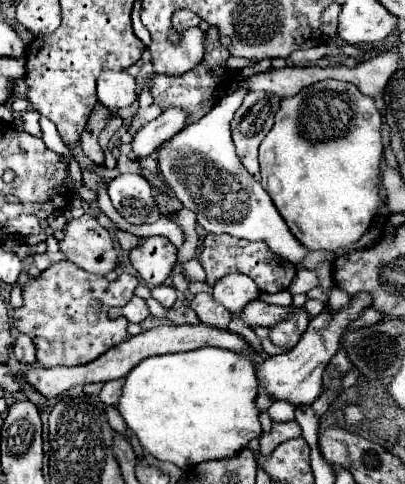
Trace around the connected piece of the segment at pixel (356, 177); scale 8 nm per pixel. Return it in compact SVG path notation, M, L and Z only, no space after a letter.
M322 80L306 86L298 96L290 96L280 102L274 126L260 144L262 186L270 194L294 238L308 250L348 248L370 228L380 200L378 178L384 150L380 130L382 118L374 100L348 82Z

